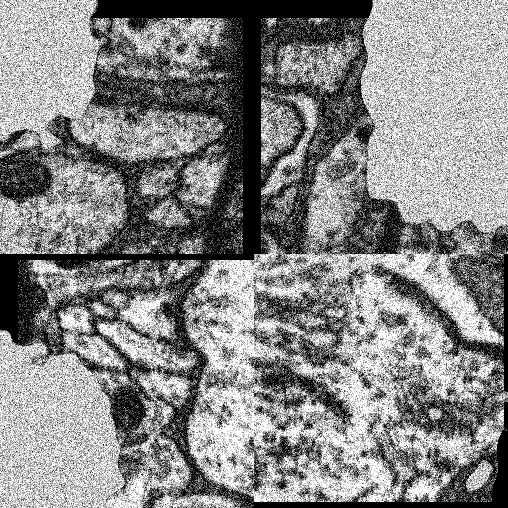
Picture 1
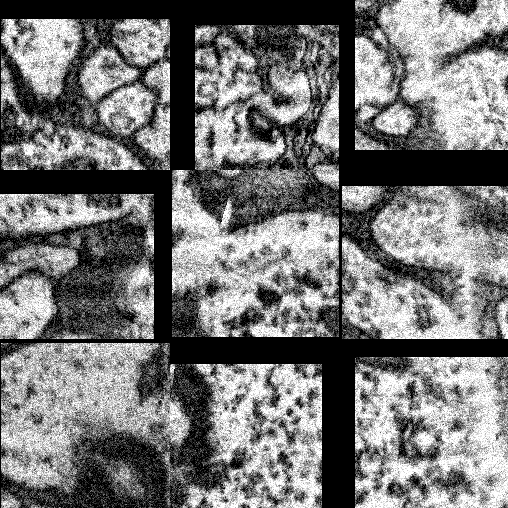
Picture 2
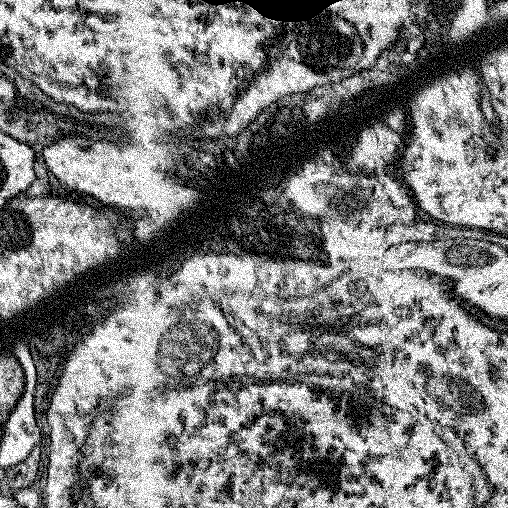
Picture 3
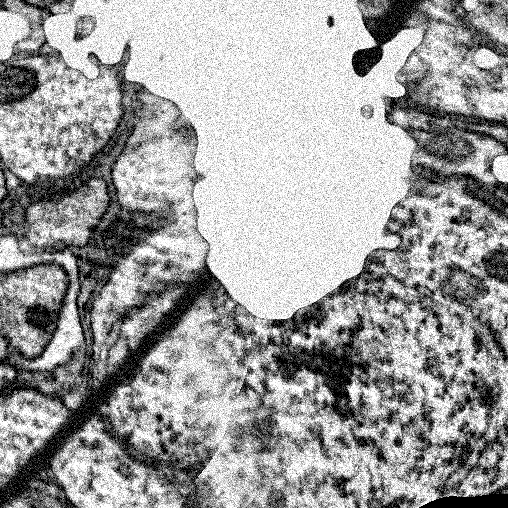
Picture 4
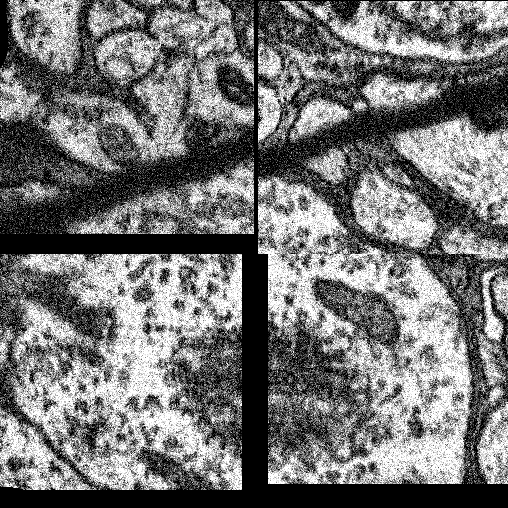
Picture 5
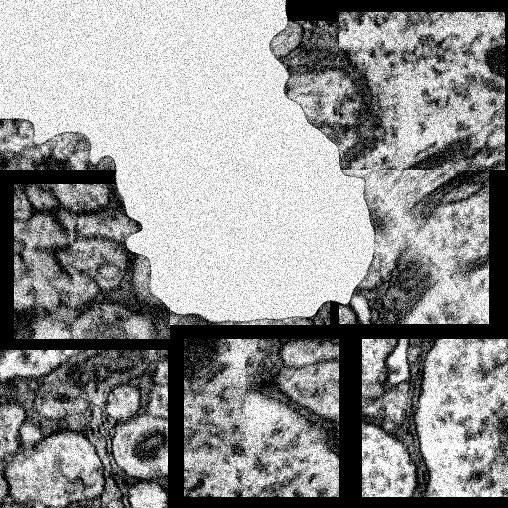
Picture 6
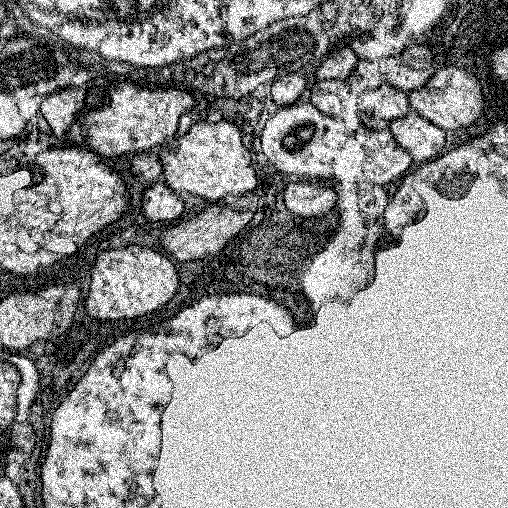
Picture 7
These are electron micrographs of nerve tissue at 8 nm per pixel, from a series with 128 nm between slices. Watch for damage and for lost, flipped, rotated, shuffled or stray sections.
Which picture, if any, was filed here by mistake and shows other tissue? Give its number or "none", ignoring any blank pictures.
none

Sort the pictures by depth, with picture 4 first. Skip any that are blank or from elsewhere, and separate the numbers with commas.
4, 3, 1, 6, 5, 2, 7

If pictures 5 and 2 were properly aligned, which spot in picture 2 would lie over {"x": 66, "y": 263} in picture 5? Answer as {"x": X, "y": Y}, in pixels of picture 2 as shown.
{"x": 116, "y": 365}

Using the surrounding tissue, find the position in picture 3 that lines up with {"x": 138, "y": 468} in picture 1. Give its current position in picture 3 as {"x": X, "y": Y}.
{"x": 372, "y": 209}

